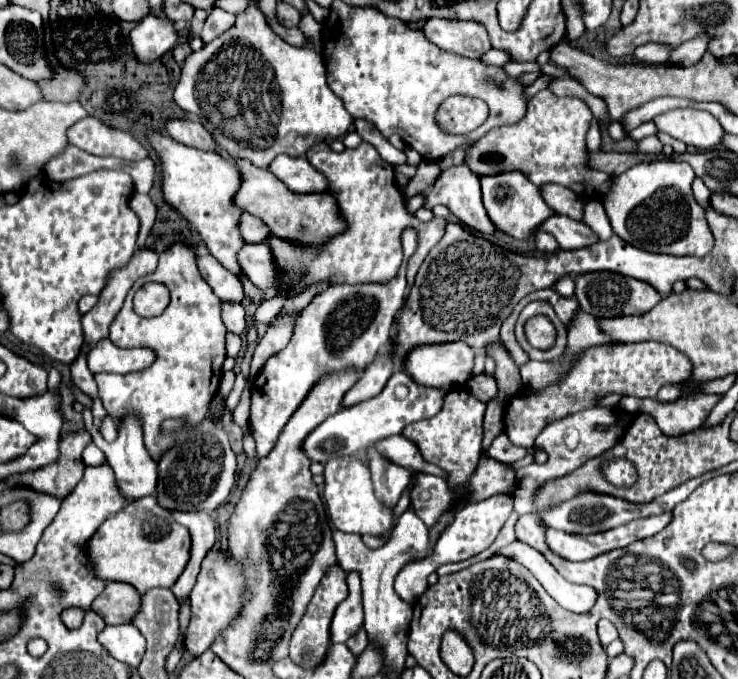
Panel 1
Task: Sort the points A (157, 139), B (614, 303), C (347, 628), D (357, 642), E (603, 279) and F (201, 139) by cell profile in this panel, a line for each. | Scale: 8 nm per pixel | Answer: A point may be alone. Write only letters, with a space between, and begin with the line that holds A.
A
B E
C
D
F

